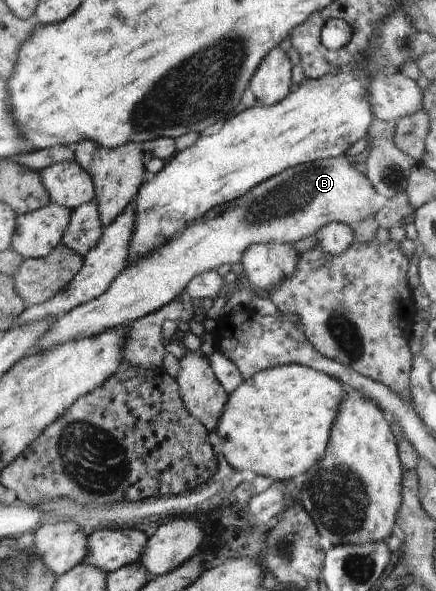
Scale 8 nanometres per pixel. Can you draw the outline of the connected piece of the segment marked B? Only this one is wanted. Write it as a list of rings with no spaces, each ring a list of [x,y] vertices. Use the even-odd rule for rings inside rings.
[[[345,156],[295,164],[294,167],[285,169],[282,173],[253,187],[246,195],[241,195],[241,198],[212,208],[204,216],[184,224],[170,239],[162,241],[162,245],[153,249],[149,254],[131,259],[126,269],[117,275],[105,293],[92,301],[75,307],[72,311],[53,321],[44,339],[27,355],[69,341],[94,337],[114,328],[126,329],[131,323],[137,322],[137,319],[160,311],[165,305],[170,305],[186,292],[189,283],[199,275],[217,270],[221,265],[232,266],[235,263],[240,263],[245,251],[248,251],[249,247],[254,244],[269,244],[270,242],[293,244],[316,235],[321,227],[330,222],[345,223],[347,226],[353,227],[362,220],[373,217],[369,199],[374,193],[369,179],[363,173],[362,168],[354,164],[352,158]]]

